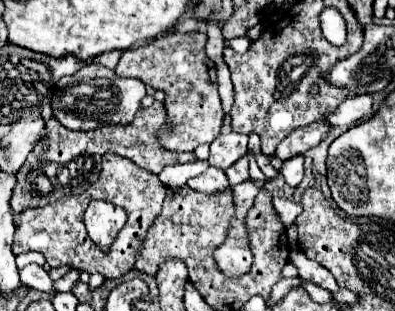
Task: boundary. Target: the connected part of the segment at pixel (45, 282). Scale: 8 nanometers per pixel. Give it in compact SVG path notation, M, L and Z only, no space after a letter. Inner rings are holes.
M31 264L31 268L19 269L19 275L21 275L21 283L31 287L31 289L39 289L39 291L45 291L45 293L53 293L51 291L51 279L49 275L43 271L43 267Z

